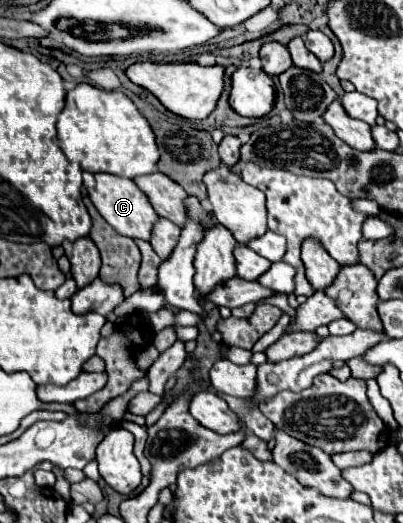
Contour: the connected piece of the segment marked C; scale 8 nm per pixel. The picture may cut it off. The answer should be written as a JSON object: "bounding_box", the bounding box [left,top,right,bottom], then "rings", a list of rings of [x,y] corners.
{"bounding_box":[89,173,159,241],"rings":[[[97,173],[95,175],[97,185],[93,189],[89,189],[89,197],[95,205],[95,209],[101,213],[101,217],[121,235],[131,237],[131,239],[143,239],[149,241],[151,239],[151,231],[153,225],[157,223],[159,215],[155,213],[155,209],[151,207],[147,195],[135,185],[135,181],[129,179],[121,179],[121,177],[109,177],[109,173]]]}

